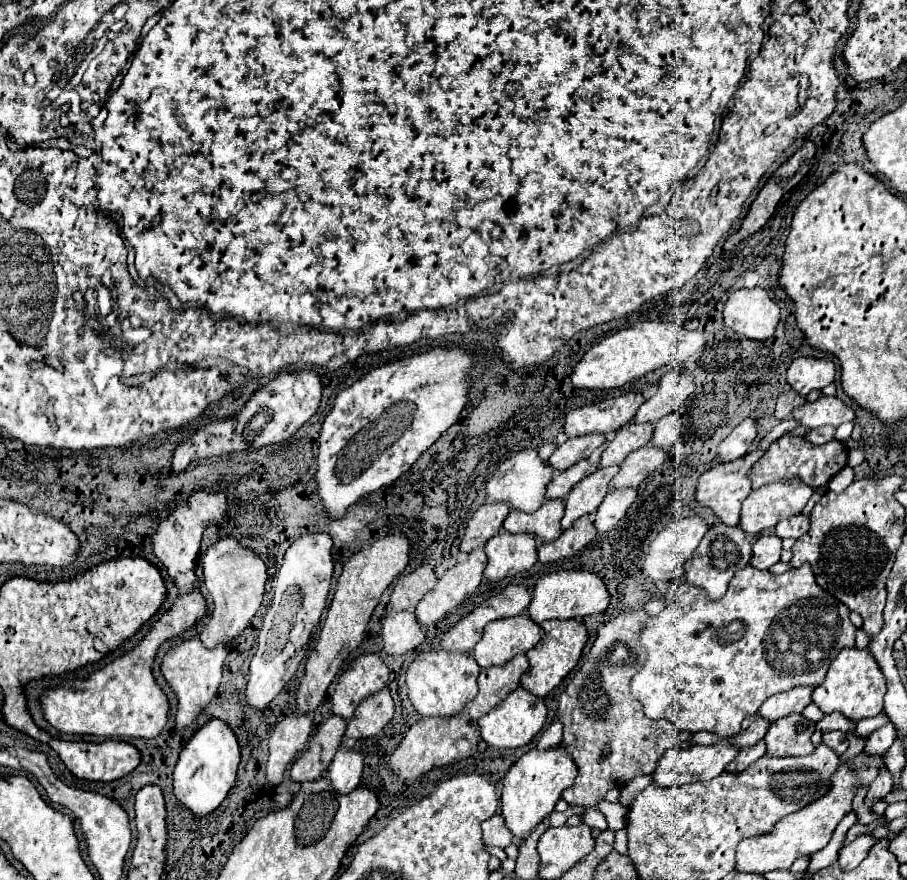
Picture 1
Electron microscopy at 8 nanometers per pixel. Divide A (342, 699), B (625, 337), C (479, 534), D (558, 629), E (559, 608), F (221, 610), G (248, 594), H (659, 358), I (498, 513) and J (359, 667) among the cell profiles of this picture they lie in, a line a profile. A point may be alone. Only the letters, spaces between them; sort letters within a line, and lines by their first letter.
A J
B H
C I
D
E
F G

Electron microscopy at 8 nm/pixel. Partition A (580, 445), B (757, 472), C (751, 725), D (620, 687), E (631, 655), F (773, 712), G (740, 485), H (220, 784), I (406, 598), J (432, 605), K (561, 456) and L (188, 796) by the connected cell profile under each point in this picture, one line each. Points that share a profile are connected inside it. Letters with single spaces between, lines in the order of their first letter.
A K
B
C
D E
F
G
H L
I
J

